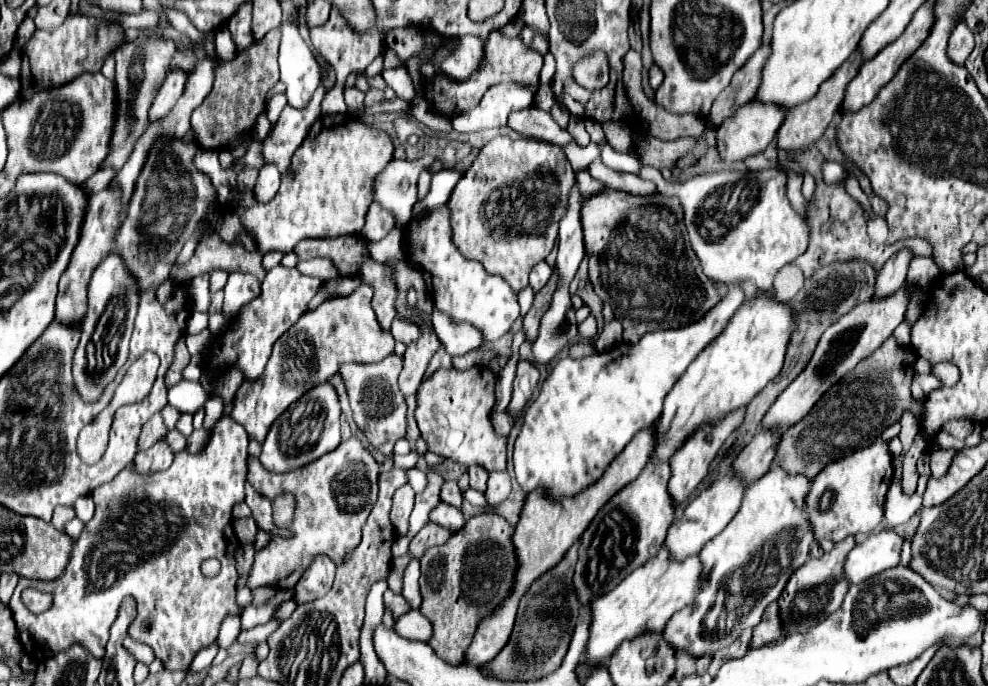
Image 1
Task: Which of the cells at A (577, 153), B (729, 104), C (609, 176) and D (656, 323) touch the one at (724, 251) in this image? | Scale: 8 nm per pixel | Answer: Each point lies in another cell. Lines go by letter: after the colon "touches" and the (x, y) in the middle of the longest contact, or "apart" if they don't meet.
A: touches (600, 147)
B: apart
C: touches (629, 172)
D: touches (689, 240)

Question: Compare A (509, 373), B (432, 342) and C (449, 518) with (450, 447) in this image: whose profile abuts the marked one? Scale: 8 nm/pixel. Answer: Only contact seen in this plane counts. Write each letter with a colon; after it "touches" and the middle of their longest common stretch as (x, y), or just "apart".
A: touches (494, 394)
B: touches (417, 387)
C: apart

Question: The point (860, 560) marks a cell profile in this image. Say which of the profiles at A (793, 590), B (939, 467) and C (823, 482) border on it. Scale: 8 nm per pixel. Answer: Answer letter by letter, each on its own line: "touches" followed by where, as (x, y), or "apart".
A: touches (843, 565)
B: apart
C: touches (871, 533)

